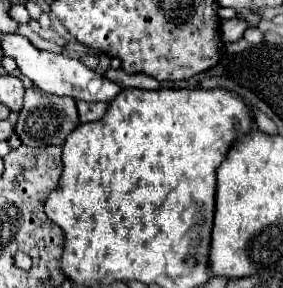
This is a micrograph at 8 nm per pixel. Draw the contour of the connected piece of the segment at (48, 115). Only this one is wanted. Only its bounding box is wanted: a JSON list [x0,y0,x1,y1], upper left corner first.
[16,86,80,146]

